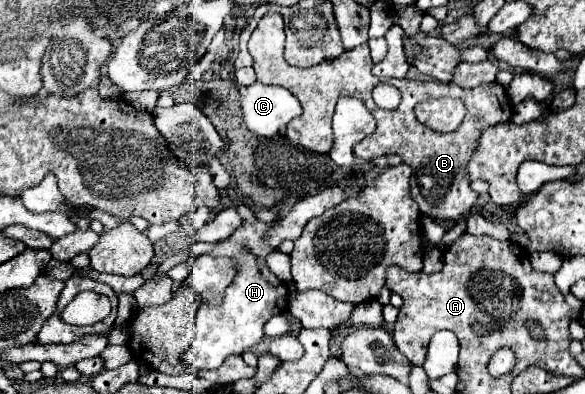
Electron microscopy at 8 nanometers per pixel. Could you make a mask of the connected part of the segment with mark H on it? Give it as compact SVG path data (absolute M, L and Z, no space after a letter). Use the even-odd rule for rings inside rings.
M255 218L255 220L245 220L243 226L235 230L235 236L231 236L231 238L225 240L225 242L219 242L219 244L215 246L215 250L209 252L211 256L225 256L225 258L229 258L229 260L235 264L237 274L235 274L233 282L229 284L229 288L225 290L225 300L223 300L221 306L202 304L201 308L199 308L197 322L195 322L195 332L197 332L197 334L195 334L195 342L193 342L193 346L191 346L191 348L187 350L187 354L185 354L185 362L187 362L189 366L193 366L195 370L215 370L215 368L219 368L219 366L223 364L225 358L229 358L229 356L233 356L233 354L243 354L243 352L249 350L251 346L259 344L259 342L263 340L263 336L265 336L265 334L263 334L265 322L267 322L273 314L283 312L283 308L287 306L287 288L285 288L285 284L281 284L281 280L269 270L269 266L267 266L267 262L265 262L265 258L273 252L273 250L269 250L269 244L265 242L265 234L267 234L267 230L269 230L271 226L273 226L273 224L265 224L265 222L261 222L259 218Z

